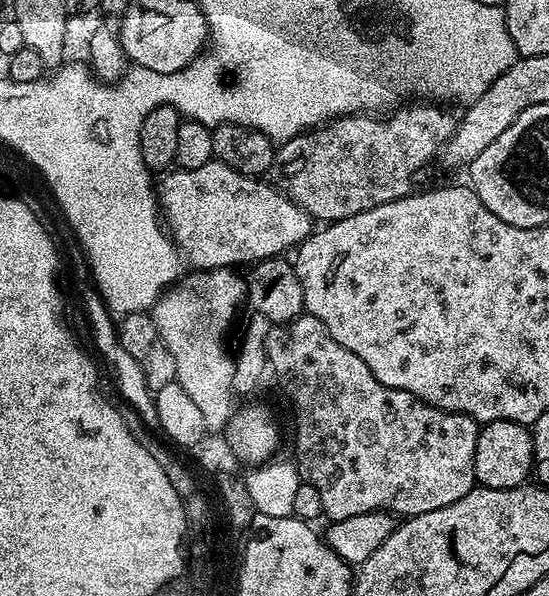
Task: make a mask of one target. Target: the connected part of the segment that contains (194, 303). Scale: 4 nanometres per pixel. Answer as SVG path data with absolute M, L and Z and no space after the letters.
M233 267L190 272L190 277L188 274L176 285L168 286L151 310L155 327L159 327L159 335L163 335L163 343L175 359L179 387L198 405L206 434L224 434L235 412L235 357L225 350L225 336L241 304L247 301L246 278L237 273Z

